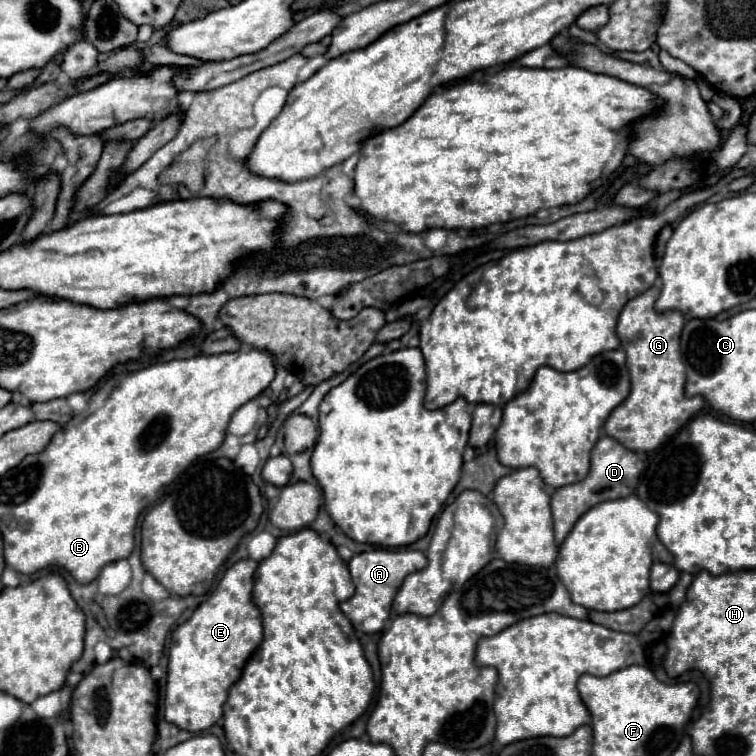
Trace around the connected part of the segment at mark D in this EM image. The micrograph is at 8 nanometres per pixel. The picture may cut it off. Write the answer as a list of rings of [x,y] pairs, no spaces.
[[[604,436],[598,440],[598,444],[592,450],[592,468],[590,474],[576,484],[568,484],[558,488],[552,494],[552,518],[554,518],[554,538],[556,538],[556,548],[560,548],[560,544],[564,542],[566,534],[572,530],[572,526],[576,524],[576,520],[590,510],[592,506],[596,506],[598,502],[604,500],[614,500],[614,498],[624,498],[634,494],[634,488],[638,484],[638,478],[644,470],[644,462],[640,460],[640,456],[636,456],[636,452],[626,450],[620,442],[616,442],[610,436]]]

